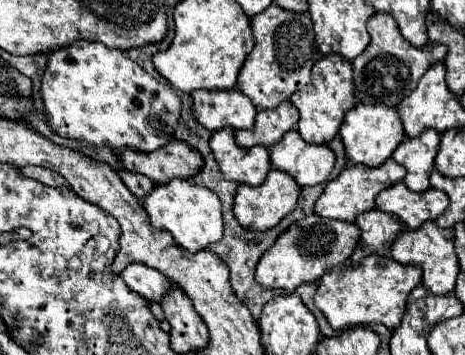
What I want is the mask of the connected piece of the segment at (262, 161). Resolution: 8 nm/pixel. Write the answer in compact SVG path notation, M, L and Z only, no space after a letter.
M221 128L211 136L211 150L215 160L219 162L221 174L227 180L257 186L265 180L267 172L271 170L269 152L265 146L253 146L251 150L243 150L233 140L235 130Z

